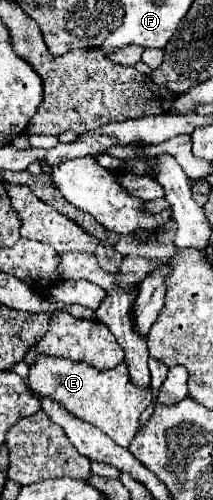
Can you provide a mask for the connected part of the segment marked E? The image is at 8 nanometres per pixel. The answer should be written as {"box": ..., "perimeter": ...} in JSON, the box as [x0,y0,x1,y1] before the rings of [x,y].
{"box":[26,355,154,447],"perimeter":[[[38,355],[34,365],[30,365],[30,373],[26,377],[26,387],[30,393],[38,397],[54,399],[62,409],[72,413],[74,417],[98,427],[110,439],[114,439],[120,447],[128,447],[140,427],[140,413],[152,403],[154,395],[148,387],[134,387],[130,383],[130,373],[126,371],[126,363],[118,367],[98,371],[86,363],[76,363],[62,357]]]}

